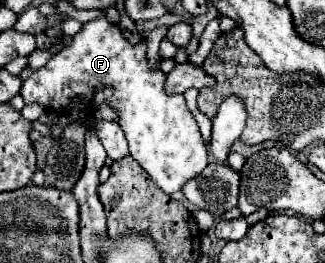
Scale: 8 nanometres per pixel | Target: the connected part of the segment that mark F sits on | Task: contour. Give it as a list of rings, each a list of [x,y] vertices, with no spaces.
[[[93,20],[83,24],[83,28],[69,40],[63,50],[57,52],[43,68],[35,70],[21,88],[21,96],[25,104],[39,104],[49,112],[55,114],[67,114],[71,112],[71,102],[73,98],[83,100],[83,110],[85,112],[95,112],[95,100],[99,96],[99,104],[109,102],[109,106],[117,112],[117,124],[125,132],[127,144],[129,144],[129,154],[139,162],[139,166],[153,178],[153,182],[165,192],[173,194],[177,192],[189,178],[197,176],[207,166],[207,144],[203,142],[199,134],[199,126],[193,120],[191,112],[187,110],[185,98],[177,94],[167,94],[165,92],[165,80],[167,74],[151,68],[147,60],[147,46],[145,42],[131,44],[121,28],[117,24],[111,24],[109,20]]]

